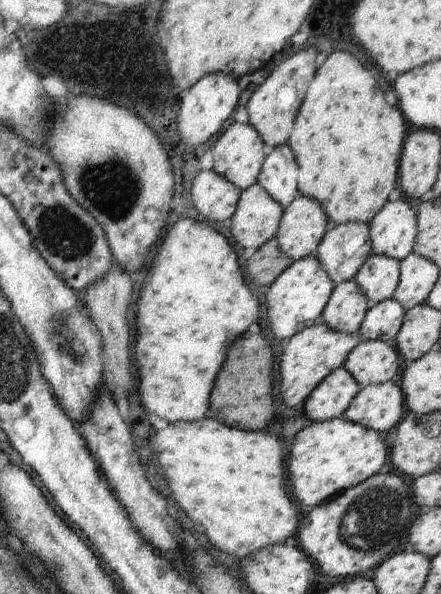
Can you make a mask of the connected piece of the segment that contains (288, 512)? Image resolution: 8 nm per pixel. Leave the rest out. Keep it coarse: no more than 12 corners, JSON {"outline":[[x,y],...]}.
{"outline":[[207,417],[148,440],[173,499],[242,560],[296,535],[283,447]]}

